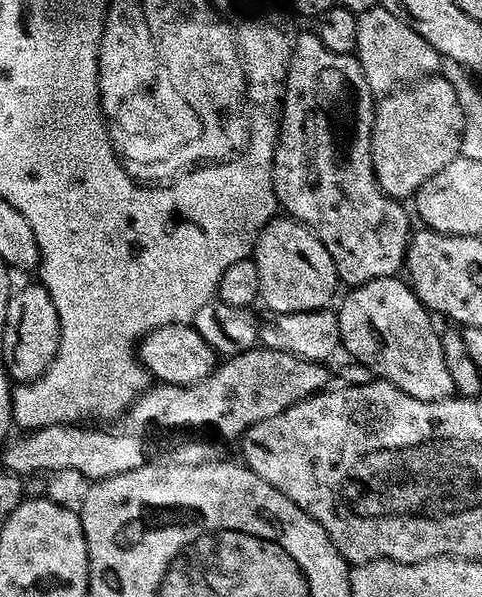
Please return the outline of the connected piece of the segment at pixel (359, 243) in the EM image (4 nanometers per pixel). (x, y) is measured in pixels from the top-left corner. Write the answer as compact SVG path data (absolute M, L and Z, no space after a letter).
M316 33L302 35L293 40L290 48L290 64L286 70L286 96L280 100L280 126L278 129L278 142L274 148L274 197L279 208L282 207L287 216L291 219L298 220L305 227L314 232L314 236L328 249L332 261L336 265L336 273L339 280L347 288L353 289L362 283L367 283L373 279L389 279L397 276L403 270L406 262L406 246L410 243L412 226L410 219L406 216L406 211L399 200L393 199L391 195L385 195L382 187L378 183L378 178L374 176L374 166L372 165L372 125L374 124L374 109L376 106L376 96L374 90L368 85L368 77L364 77L364 69L360 61L353 54L341 55L332 53L320 41Z

